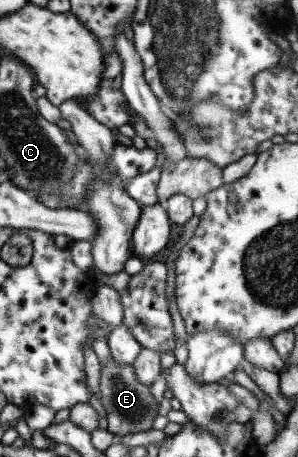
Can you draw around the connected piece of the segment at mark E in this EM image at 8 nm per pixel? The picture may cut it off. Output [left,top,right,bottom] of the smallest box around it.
[99,357,163,438]

